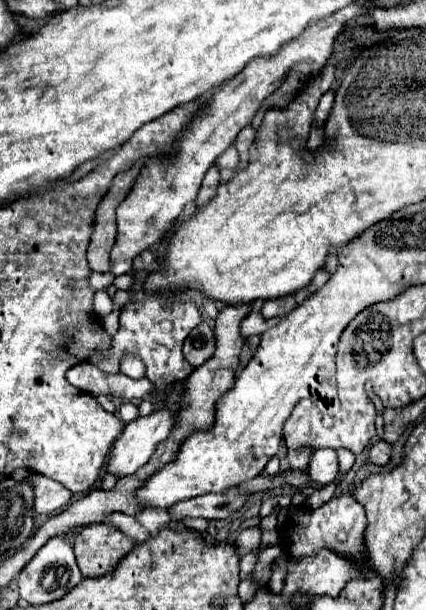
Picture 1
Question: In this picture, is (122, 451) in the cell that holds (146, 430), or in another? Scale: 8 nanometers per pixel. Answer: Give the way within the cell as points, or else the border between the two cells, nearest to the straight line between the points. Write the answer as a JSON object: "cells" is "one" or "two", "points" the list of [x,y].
{"cells":"one","points":[[136,444]]}

